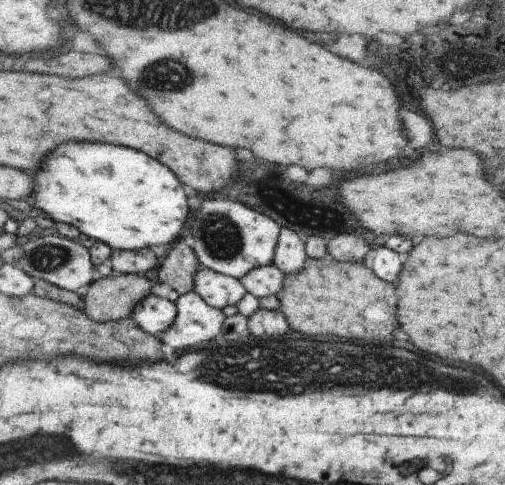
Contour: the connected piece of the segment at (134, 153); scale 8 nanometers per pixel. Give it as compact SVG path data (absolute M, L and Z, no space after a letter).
M69 142L59 146L49 162L32 175L35 178L35 194L24 199L27 203L47 214L53 221L77 227L87 237L106 242L114 250L167 246L182 238L183 230L187 229L191 212L185 186L171 168L159 160L153 160L145 152L113 144Z

